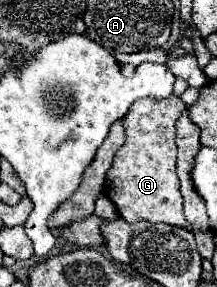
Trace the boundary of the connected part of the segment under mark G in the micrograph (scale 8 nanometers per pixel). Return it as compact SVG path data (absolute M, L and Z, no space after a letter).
M170 94L168 98L142 98L136 100L128 114L124 116L126 126L126 142L116 152L114 162L106 174L104 182L104 196L108 196L120 216L128 222L164 222L178 228L190 228L190 224L184 218L182 210L182 194L180 184L176 176L176 134L174 124L180 118L180 114L186 110L184 102Z

